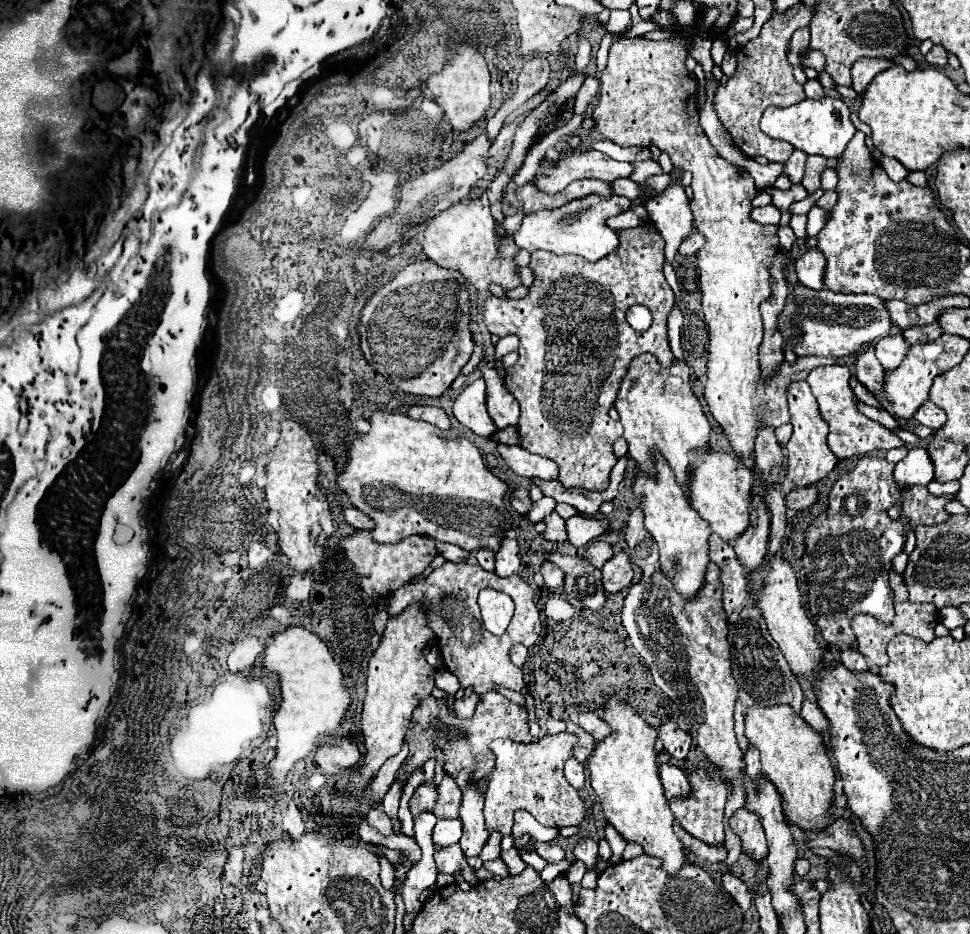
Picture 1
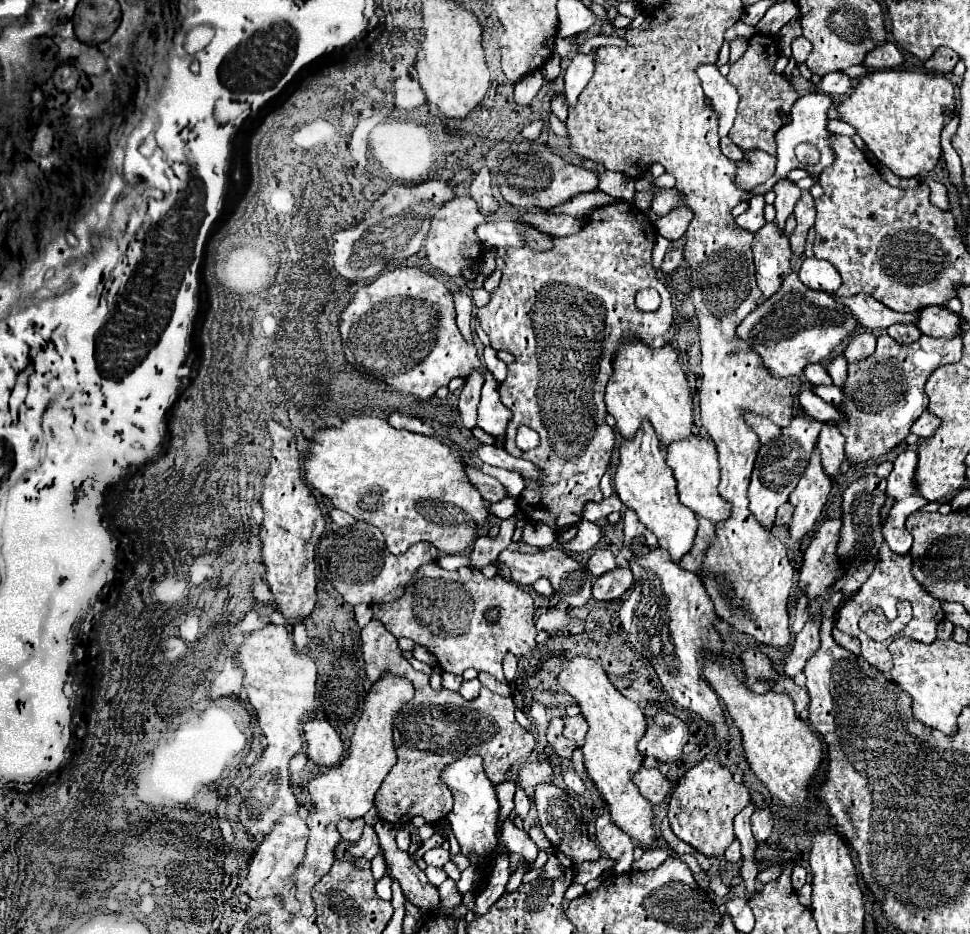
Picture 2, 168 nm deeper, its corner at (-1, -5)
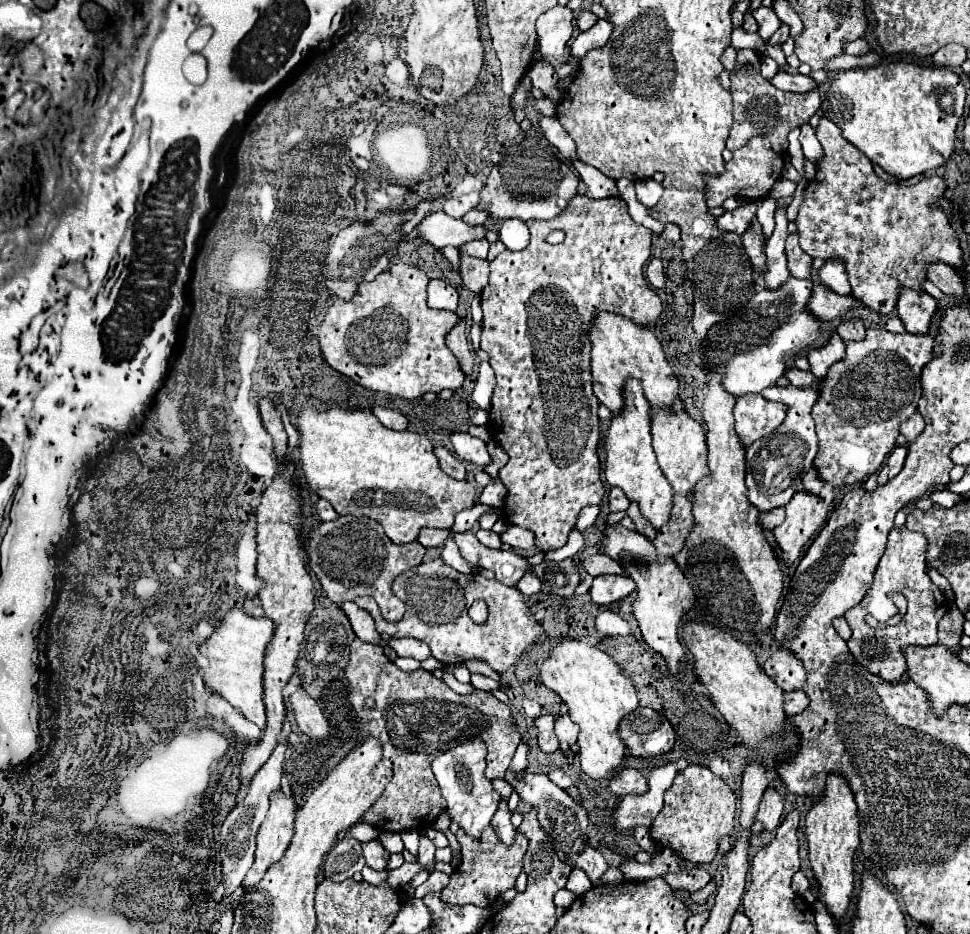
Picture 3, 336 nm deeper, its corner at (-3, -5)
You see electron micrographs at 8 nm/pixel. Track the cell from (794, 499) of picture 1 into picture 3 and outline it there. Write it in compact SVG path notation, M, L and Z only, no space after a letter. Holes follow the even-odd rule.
M779 507L779 509L773 509L773 511L767 511L767 513L761 513L761 515L759 515L759 523L761 523L761 527L763 527L763 529L773 529L773 527L777 527L779 523L783 523L783 519L785 519L783 507Z

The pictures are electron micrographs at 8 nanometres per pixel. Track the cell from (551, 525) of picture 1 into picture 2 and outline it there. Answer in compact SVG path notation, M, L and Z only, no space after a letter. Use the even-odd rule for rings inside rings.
M527 523L523 527L523 541L533 547L551 547L557 539L557 533L551 531L545 523Z

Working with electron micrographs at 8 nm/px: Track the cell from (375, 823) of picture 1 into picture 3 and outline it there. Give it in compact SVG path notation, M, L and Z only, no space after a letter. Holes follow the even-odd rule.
M345 837L333 845L329 855L325 855L321 865L321 879L331 879L335 883L341 883L353 873L361 871L365 867L365 859L361 855L361 843L353 837Z

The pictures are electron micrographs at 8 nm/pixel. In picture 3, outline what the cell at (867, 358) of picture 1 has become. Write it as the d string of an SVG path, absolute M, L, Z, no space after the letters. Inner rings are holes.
M845 319L839 327L837 327L837 333L841 335L843 341L861 341L865 337L865 325L861 319Z

